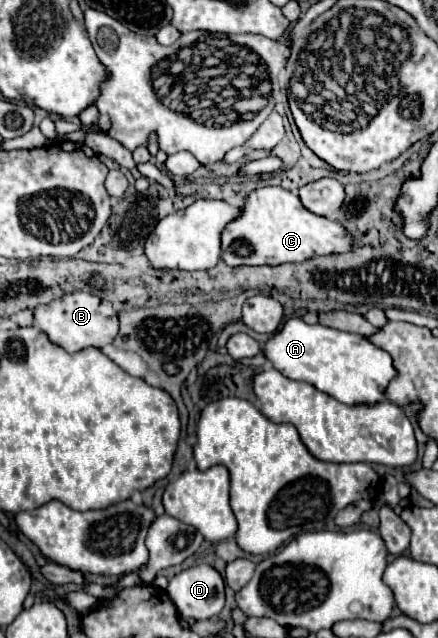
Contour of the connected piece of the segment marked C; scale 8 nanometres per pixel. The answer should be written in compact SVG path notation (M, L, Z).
M265 186L253 190L241 208L241 216L225 226L221 248L223 260L229 266L279 266L287 262L299 264L315 256L351 252L353 236L337 220L309 212L297 192Z

